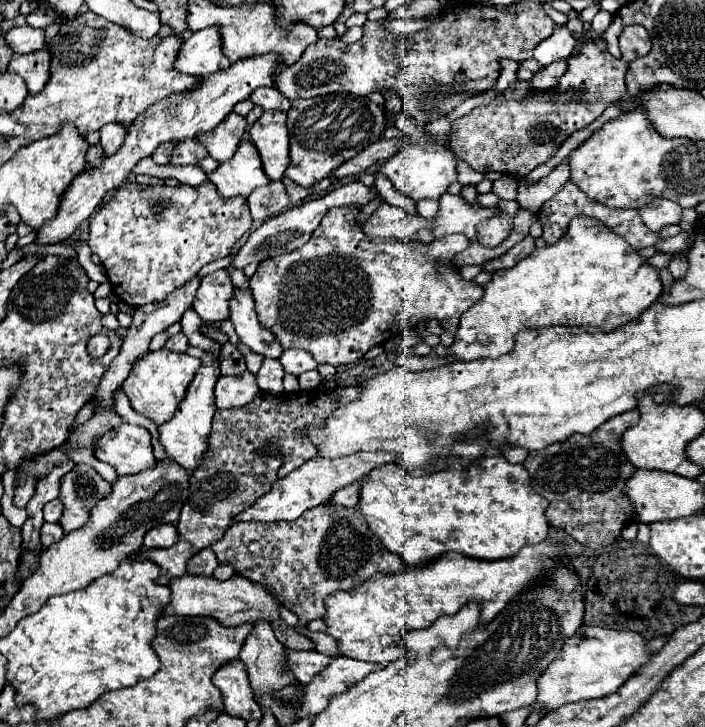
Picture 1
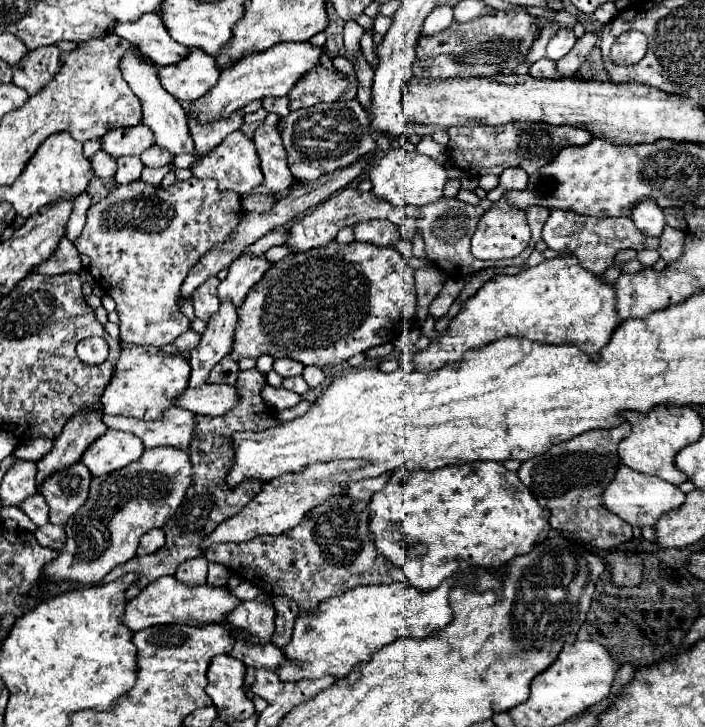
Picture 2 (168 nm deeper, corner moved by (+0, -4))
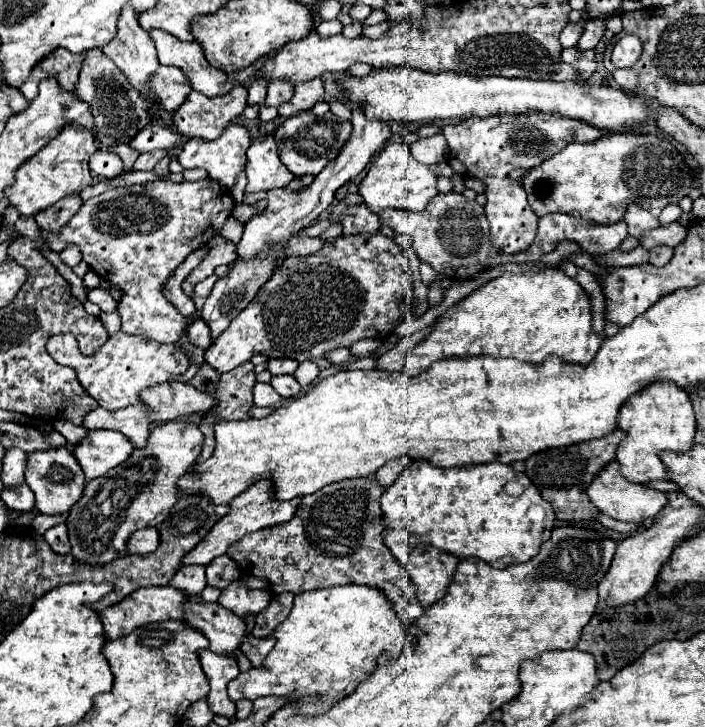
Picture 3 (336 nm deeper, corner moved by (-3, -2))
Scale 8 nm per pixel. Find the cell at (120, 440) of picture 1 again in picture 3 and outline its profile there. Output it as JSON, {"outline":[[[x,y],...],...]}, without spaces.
{"outline":[[[93,430],[77,446],[73,446],[71,452],[77,458],[85,478],[93,480],[125,462],[133,452],[133,444],[123,434],[113,430]]]}

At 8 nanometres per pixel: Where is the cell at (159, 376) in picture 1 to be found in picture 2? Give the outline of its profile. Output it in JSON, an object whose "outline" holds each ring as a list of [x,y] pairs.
{"outline":[[[122,344],[122,354],[114,368],[114,376],[102,394],[104,412],[158,420],[162,418],[162,412],[174,406],[174,400],[188,388],[188,378],[190,362],[182,354],[166,354],[154,346]]]}

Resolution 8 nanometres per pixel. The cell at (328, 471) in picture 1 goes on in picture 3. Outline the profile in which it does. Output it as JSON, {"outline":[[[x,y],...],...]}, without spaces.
{"outline":[[[261,480],[257,484],[253,484],[249,490],[241,492],[237,498],[233,498],[229,502],[229,512],[217,520],[213,524],[213,528],[209,530],[207,538],[203,538],[187,556],[185,560],[181,560],[181,566],[189,566],[189,564],[201,564],[201,566],[207,566],[213,558],[217,556],[223,556],[227,552],[227,548],[237,542],[239,538],[243,538],[245,534],[251,534],[251,532],[257,532],[261,528],[267,528],[267,526],[275,526],[275,524],[283,524],[283,522],[289,522],[299,506],[299,500],[301,498],[293,498],[293,500],[287,500],[287,502],[277,502],[273,498],[273,486],[269,480]]]}

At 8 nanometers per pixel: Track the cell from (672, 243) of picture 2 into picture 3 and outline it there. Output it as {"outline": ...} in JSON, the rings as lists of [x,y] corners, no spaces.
{"outline":[[[673,222],[673,224],[665,226],[665,228],[657,228],[657,230],[649,230],[649,234],[641,234],[639,242],[647,250],[651,250],[657,244],[665,244],[665,246],[675,248],[677,244],[683,242],[685,234],[687,234],[687,230],[679,222]]]}

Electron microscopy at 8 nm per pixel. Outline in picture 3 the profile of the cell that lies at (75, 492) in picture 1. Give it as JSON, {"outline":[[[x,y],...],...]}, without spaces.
{"outline":[[[49,448],[49,450],[27,454],[27,458],[29,458],[29,462],[25,468],[25,484],[35,494],[35,502],[37,502],[35,508],[47,516],[63,514],[63,512],[71,510],[71,506],[81,498],[83,486],[85,486],[83,470],[77,464],[77,460],[73,458],[71,450],[69,448]]]}

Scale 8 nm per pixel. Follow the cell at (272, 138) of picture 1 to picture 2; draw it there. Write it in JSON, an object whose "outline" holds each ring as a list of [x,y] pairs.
{"outline":[[[269,113],[254,132],[254,146],[260,156],[264,182],[262,186],[258,186],[258,190],[252,190],[252,194],[254,192],[280,192],[294,184],[294,176],[288,170],[286,150],[282,148],[278,122],[280,122],[280,116]]]}

